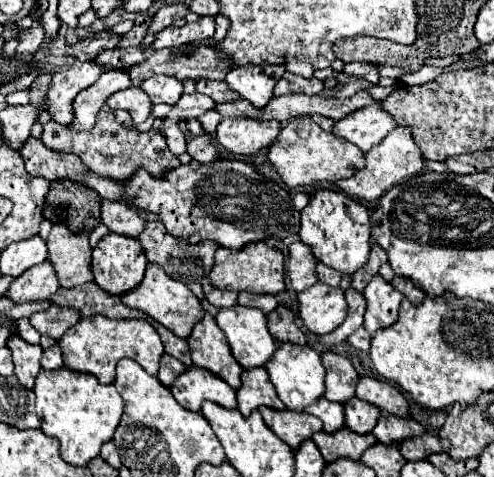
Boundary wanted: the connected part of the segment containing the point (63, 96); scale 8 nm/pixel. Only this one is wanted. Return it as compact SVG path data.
M93 59L83 61L83 65L71 65L71 69L63 69L63 73L55 73L45 95L45 111L51 115L51 119L59 125L69 125L71 101L75 99L75 93L87 89L87 85L93 85L101 73L103 69L99 69L99 65L93 65Z

